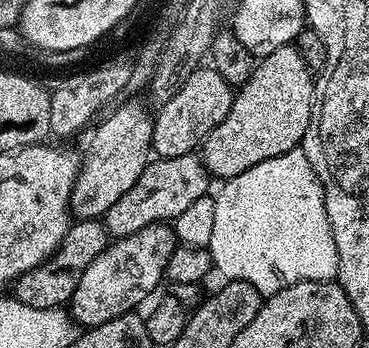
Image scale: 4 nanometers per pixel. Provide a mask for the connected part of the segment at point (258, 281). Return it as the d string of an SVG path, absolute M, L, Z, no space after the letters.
M295 148L286 154L278 154L278 158L266 158L266 162L258 162L258 166L250 166L250 170L242 170L242 174L232 176L219 186L221 187L220 193L215 193L214 196L214 234L210 234L210 242L207 247L208 253L212 256L213 269L217 273L220 271L228 280L250 282L250 286L258 289L261 297L264 298L278 294L286 286L297 284L303 280L332 280L337 275L338 254L324 205L324 186L317 169L316 172L312 169L312 164L308 161L308 156L304 150Z

